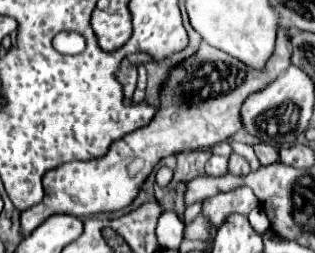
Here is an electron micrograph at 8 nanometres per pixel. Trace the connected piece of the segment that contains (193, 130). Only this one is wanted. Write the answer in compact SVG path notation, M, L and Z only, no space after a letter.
M278 26L276 50L268 58L266 66L262 70L256 70L204 42L196 56L182 62L172 72L168 84L164 86L162 106L154 122L126 134L120 140L114 140L108 152L100 158L68 162L58 166L56 170L46 172L44 202L22 212L22 234L28 236L34 228L38 228L46 218L54 214L72 214L80 218L100 212L122 210L132 204L132 200L140 192L140 186L162 158L186 150L196 150L202 146L214 146L234 136L242 128L240 108L244 100L250 94L264 90L292 64L288 44L290 30L286 26Z

